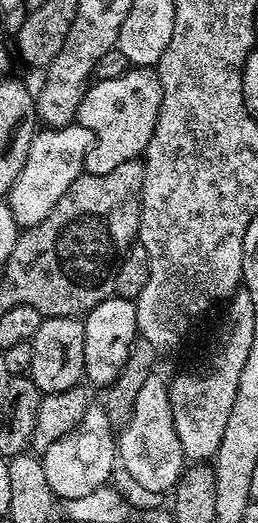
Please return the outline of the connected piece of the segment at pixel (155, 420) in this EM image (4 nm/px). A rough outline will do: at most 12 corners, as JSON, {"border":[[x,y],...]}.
{"border":[[153,371],[118,433],[119,464],[161,495],[186,468]]}

